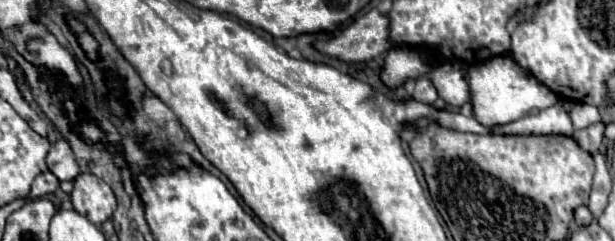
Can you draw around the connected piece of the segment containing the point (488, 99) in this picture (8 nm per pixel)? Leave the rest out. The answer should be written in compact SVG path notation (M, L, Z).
M493 56L491 60L485 60L480 64L474 64L468 71L468 84L470 88L471 104L473 104L473 116L483 126L495 126L495 124L509 124L513 120L519 120L527 116L533 108L549 108L557 102L557 96L531 72L525 68L519 68L511 56Z

